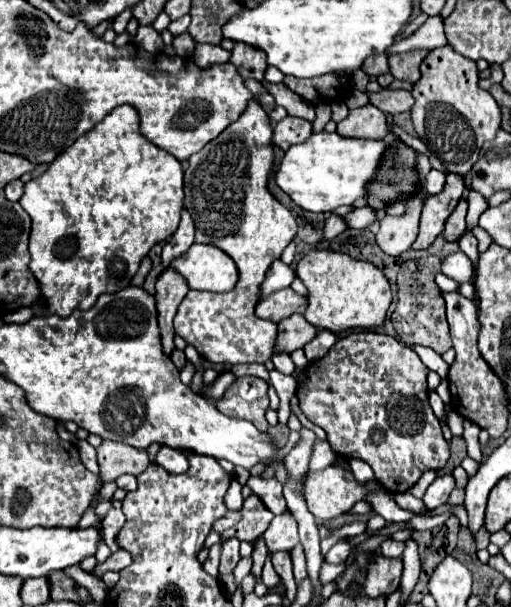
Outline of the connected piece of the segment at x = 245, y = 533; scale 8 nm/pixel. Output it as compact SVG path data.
M250 495L242 507L242 521L236 527L224 531L222 541L230 537L238 537L240 541L254 541L258 535L262 535L268 529L272 519L274 519L272 511L268 511L264 503L256 499L256 495Z

